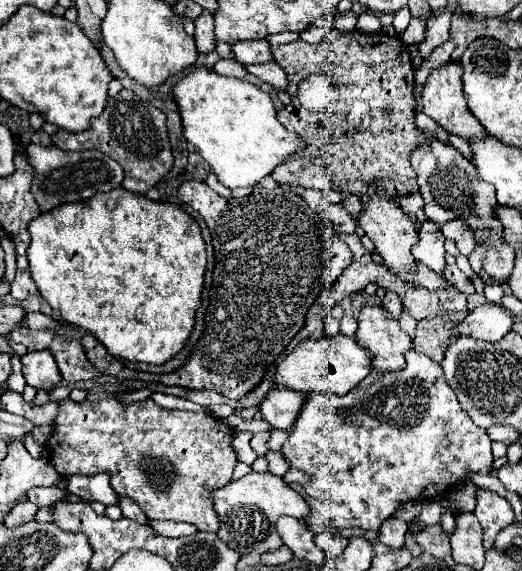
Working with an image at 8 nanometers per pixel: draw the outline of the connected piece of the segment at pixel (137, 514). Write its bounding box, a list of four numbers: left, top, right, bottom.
[118,496,146,522]

